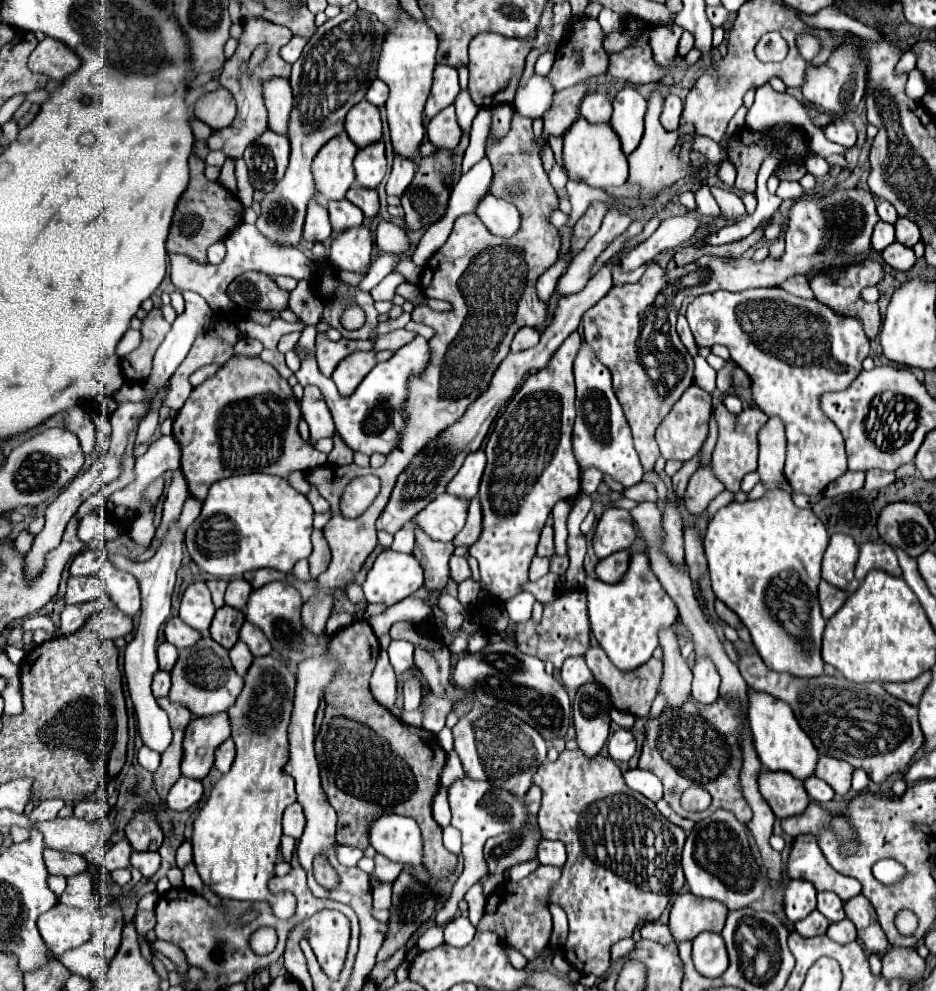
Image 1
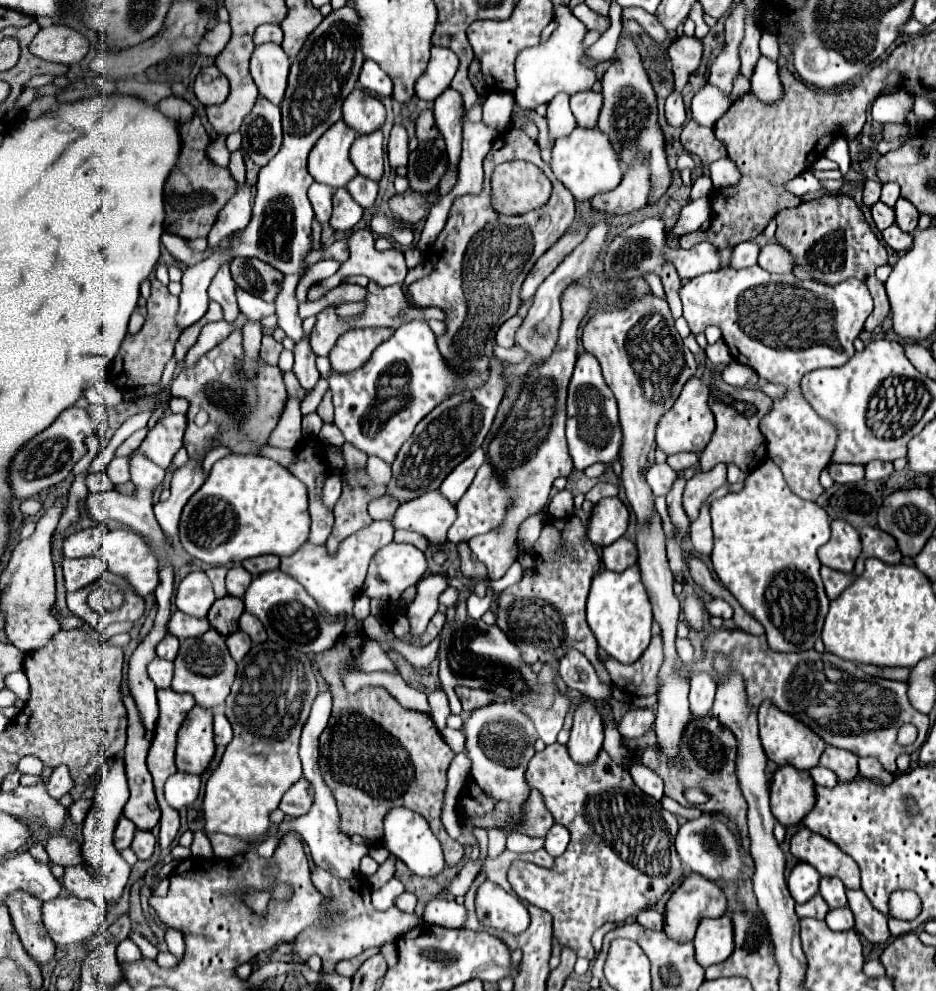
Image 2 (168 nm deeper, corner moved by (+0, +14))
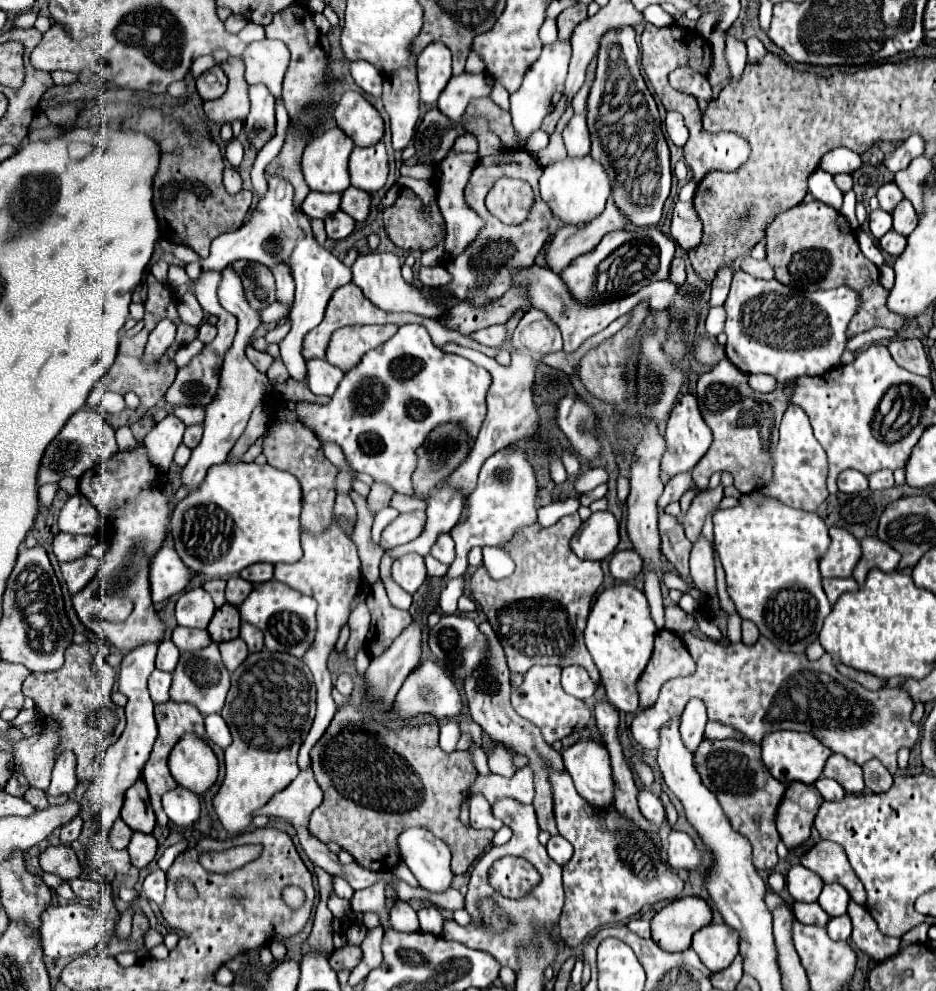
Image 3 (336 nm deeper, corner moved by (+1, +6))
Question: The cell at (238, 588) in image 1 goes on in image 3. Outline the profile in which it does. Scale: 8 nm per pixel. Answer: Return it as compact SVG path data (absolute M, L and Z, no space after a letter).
M232 576L228 578L228 586L226 586L226 602L240 606L246 596L252 592L252 584L240 576Z

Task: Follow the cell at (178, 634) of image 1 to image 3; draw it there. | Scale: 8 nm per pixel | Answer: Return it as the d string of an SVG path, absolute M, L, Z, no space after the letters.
M176 626L172 632L172 642L184 652L184 650L196 650L196 648L204 648L206 644L210 644L210 634L206 630L194 630L194 628L184 628L184 626Z

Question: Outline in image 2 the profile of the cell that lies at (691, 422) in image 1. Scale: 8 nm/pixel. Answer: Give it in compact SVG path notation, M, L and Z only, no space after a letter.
M691 378L683 386L683 392L681 392L679 400L675 402L675 406L661 418L661 422L657 426L657 448L661 448L667 456L679 454L679 452L699 454L707 446L707 442L711 440L713 430L715 430L713 412L709 410L707 398L709 398L709 386L705 386L699 378Z

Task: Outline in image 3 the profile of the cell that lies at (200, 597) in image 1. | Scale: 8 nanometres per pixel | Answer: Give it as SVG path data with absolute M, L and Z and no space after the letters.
M202 586L190 588L176 602L176 620L186 628L206 628L214 610L216 606Z

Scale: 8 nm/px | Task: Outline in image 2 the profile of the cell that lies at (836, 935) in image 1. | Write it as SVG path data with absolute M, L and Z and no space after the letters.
M847 906L837 908L837 910L829 910L825 916L825 922L833 930L851 930L853 928L853 912Z

